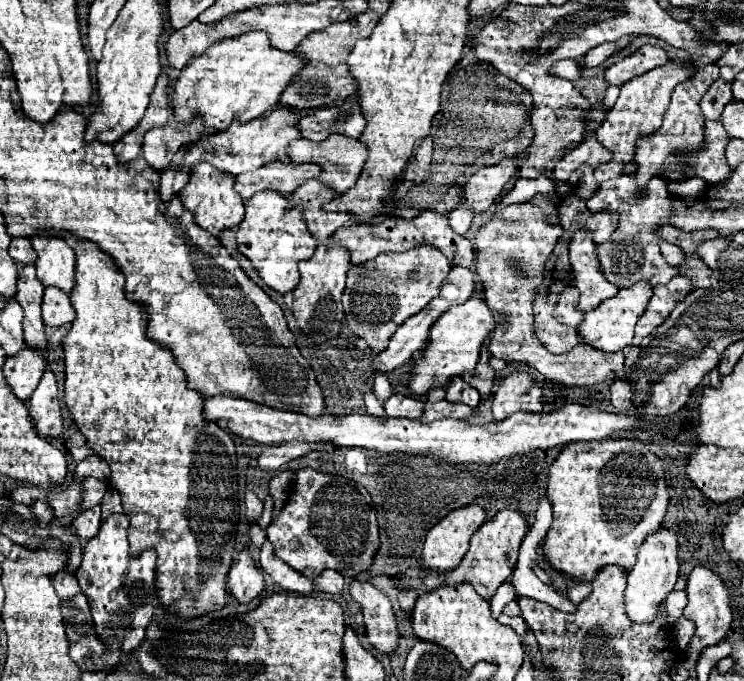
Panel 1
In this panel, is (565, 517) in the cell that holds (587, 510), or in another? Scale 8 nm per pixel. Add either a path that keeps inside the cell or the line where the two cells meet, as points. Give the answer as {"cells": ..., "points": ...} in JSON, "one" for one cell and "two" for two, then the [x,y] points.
{"cells":"one","points":[[576,514]]}

